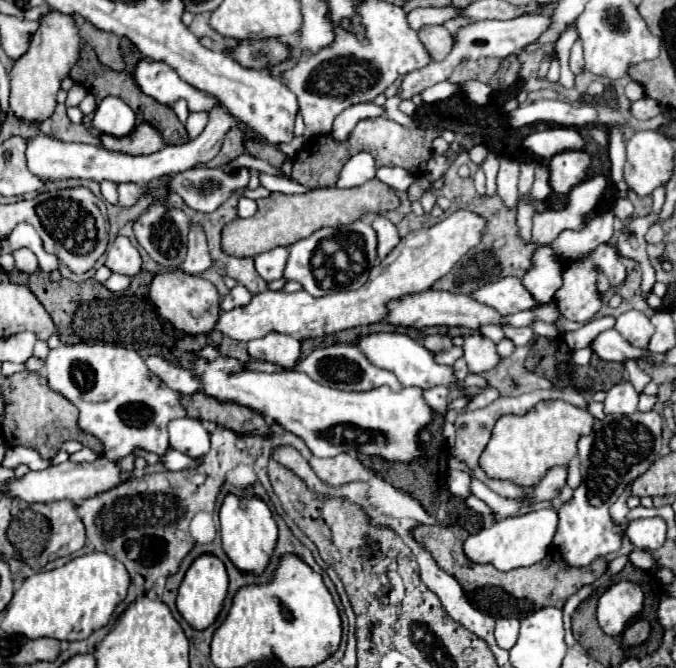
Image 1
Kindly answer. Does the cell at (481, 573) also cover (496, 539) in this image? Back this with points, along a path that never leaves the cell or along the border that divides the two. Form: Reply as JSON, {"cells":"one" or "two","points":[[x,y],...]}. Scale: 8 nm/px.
{"cells":"two","points":[[479,563],[492,564],[497,570],[509,571],[515,568],[529,567],[540,562],[548,554],[548,551],[552,549]]}

